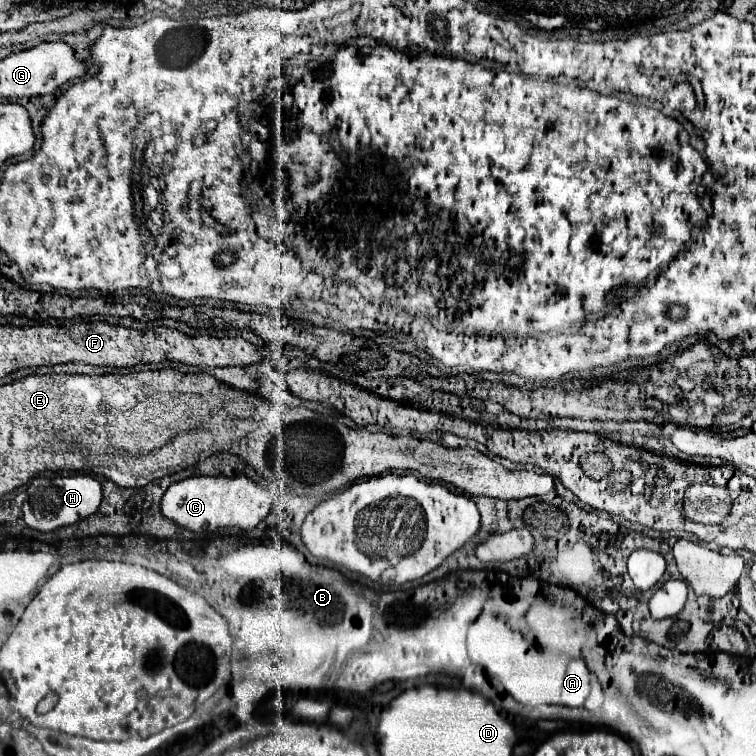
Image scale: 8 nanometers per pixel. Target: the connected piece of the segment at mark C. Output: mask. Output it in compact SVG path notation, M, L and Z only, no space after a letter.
M193 476L193 478L187 478L187 480L181 480L181 482L175 482L169 486L169 490L165 492L163 500L161 500L161 514L175 522L179 528L185 528L185 530L191 530L191 532L199 532L199 530L209 530L215 532L219 528L239 528L243 532L249 532L253 530L259 522L265 520L265 516L269 514L271 510L271 494L261 488L259 484L251 482L249 478L245 476L237 476L237 478L225 478L225 476Z

